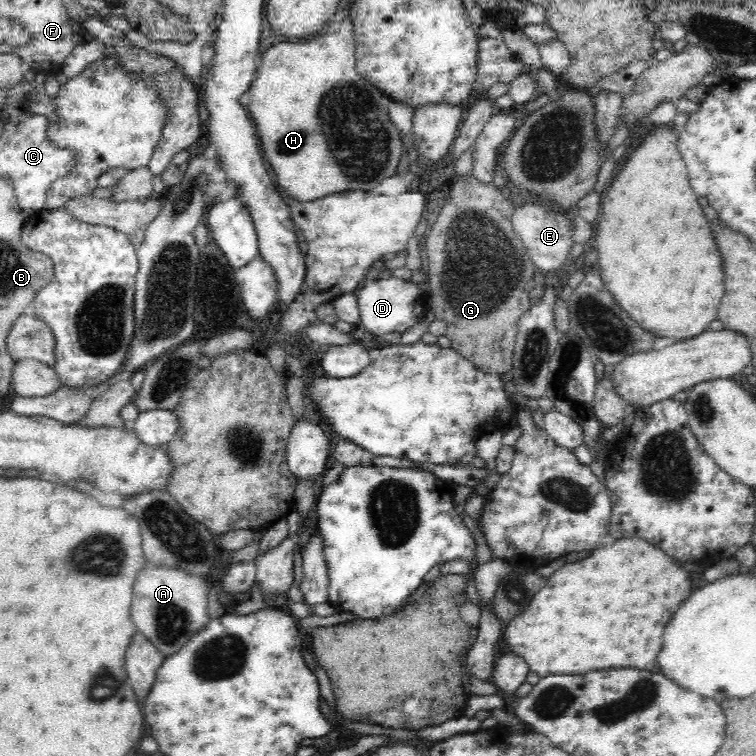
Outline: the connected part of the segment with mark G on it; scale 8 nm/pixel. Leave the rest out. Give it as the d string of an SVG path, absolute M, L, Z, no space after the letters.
M460 177L460 182L454 184L452 188L452 202L446 204L446 208L440 212L432 232L430 232L427 238L426 246L424 248L425 257L428 259L428 269L430 273L429 280L429 292L430 301L427 305L427 309L431 309L434 313L435 318L444 320L446 322L445 335L452 341L452 349L458 351L464 358L470 360L474 364L474 368L479 372L484 372L486 374L502 375L505 376L506 372L510 372L511 364L513 363L513 352L514 343L516 340L518 332L518 321L525 315L526 310L530 308L530 300L528 292L536 286L534 280L532 280L532 272L535 272L535 265L532 260L528 257L526 249L524 249L522 241L518 238L517 234L512 230L512 224L510 223L512 211L516 206L512 206L508 202L508 198L504 198L505 186L502 186L502 182L497 184L482 183L474 178L466 178L462 180Z

